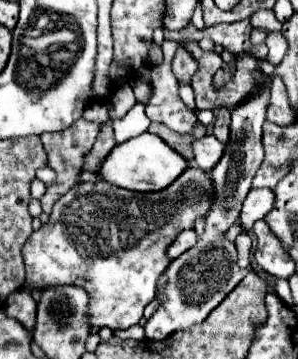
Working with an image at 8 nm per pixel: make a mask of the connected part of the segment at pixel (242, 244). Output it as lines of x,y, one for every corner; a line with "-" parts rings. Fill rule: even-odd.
241,234
237,236
235,240
235,246
237,249
238,261
240,267
251,267
253,268
252,261
252,239
247,234

